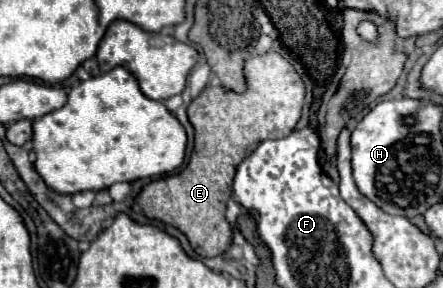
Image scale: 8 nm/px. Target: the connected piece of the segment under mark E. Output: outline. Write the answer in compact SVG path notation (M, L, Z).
M267 52L263 56L251 56L245 60L243 70L245 70L245 82L247 82L247 90L243 94L231 94L221 86L217 88L207 86L189 104L187 116L195 128L195 148L187 166L179 174L171 174L167 178L145 184L141 192L135 196L135 204L141 206L143 214L149 220L155 218L163 224L171 224L177 230L181 230L189 238L191 248L199 254L199 258L219 256L231 246L231 226L225 220L225 204L231 198L231 182L239 162L243 162L243 158L249 156L259 142L267 138L277 140L291 134L301 116L301 106L305 98L303 82L299 82L299 74L291 70L291 64L281 54Z

